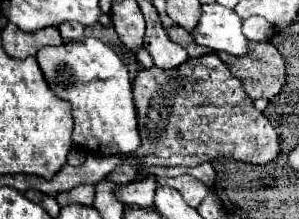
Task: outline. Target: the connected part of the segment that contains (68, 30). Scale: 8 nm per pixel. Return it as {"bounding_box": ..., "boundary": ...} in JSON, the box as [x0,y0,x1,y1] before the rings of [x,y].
{"bounding_box":[58,23,84,41],"boundary":[[[62,23],[58,29],[60,29],[60,35],[68,41],[78,41],[84,33],[84,25],[80,23]]]}

